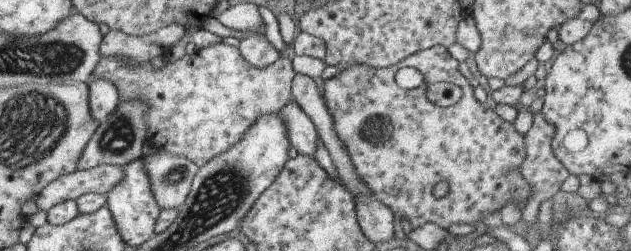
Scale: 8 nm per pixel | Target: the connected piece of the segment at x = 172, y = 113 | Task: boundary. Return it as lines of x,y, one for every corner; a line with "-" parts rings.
219,42
207,47
199,48
191,54
183,55
172,63
165,63
159,69
151,67
151,61
141,65
125,65
119,57
103,55
96,63
88,81
107,79
117,90
118,101
143,101
145,103
145,139
155,153
171,153
179,155
187,161
203,167
215,155
227,151
233,143
245,137
245,131
261,117
277,113
290,97
290,83
295,75
291,67
291,59
278,57
271,65
263,69
255,69
249,65
235,46

